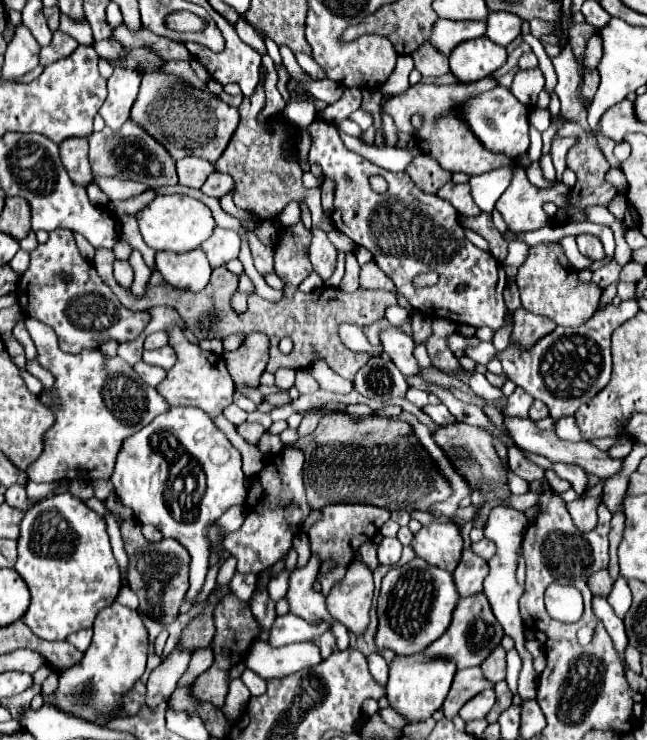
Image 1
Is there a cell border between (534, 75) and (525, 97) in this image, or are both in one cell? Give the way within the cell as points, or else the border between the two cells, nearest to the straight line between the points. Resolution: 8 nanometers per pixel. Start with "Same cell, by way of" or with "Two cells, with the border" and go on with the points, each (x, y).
Same cell, by way of (523, 96)

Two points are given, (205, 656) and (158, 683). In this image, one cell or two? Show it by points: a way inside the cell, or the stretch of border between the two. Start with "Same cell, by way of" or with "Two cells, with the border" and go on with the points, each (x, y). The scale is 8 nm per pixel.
Two cells, with the border (177, 688), (177, 683), (183, 676), (183, 674), (186, 672), (193, 652)

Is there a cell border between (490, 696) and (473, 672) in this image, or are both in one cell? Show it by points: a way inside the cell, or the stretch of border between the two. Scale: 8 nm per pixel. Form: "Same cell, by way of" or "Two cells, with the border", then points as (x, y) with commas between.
Two cells, with the border (459, 715), (460, 709), (468, 701), (470, 701), (472, 697), (475, 697), (476, 695), (478, 695), (478, 693), (484, 692), (484, 689), (493, 688)

